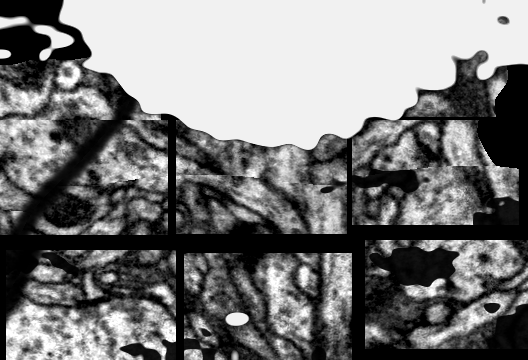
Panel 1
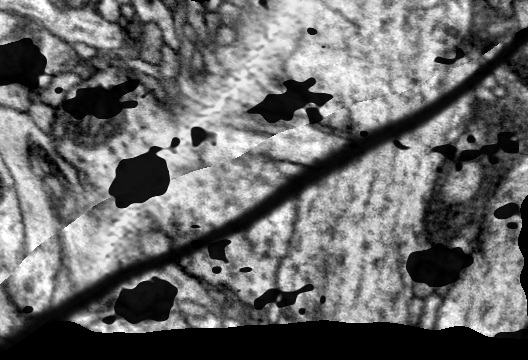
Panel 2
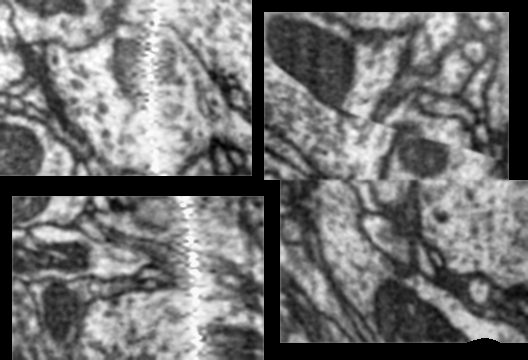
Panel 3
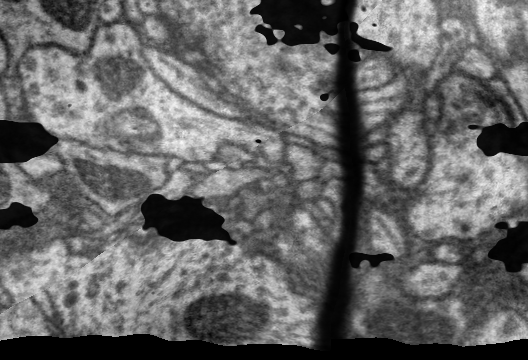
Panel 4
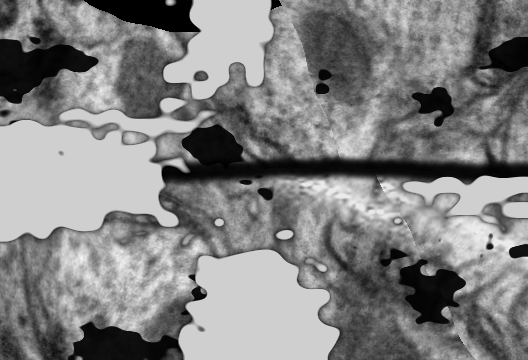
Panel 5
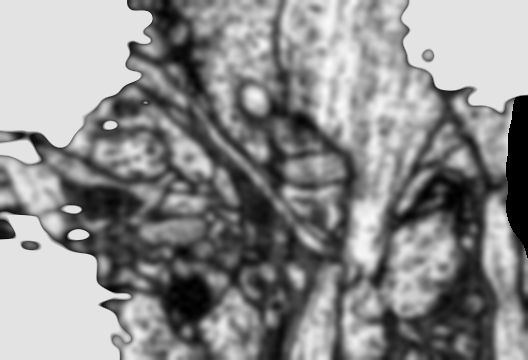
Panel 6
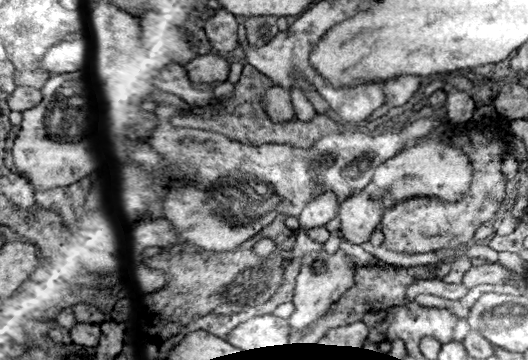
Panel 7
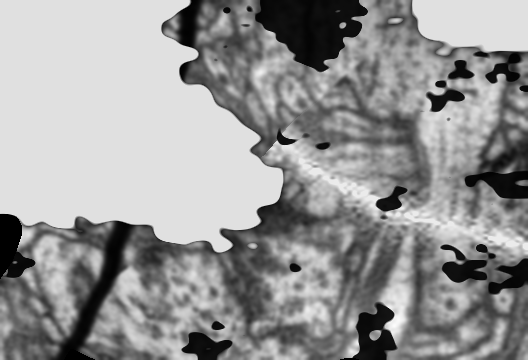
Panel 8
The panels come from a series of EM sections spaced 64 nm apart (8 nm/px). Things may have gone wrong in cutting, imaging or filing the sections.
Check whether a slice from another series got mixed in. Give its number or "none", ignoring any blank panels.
7

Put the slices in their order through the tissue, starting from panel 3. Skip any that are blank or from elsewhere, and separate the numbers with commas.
3, 5, 1, 4, 6, 8, 2

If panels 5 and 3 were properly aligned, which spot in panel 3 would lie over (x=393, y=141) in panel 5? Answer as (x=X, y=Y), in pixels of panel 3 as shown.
(x=405, y=144)

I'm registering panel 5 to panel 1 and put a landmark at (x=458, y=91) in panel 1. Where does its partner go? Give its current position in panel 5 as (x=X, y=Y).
(x=515, y=99)

